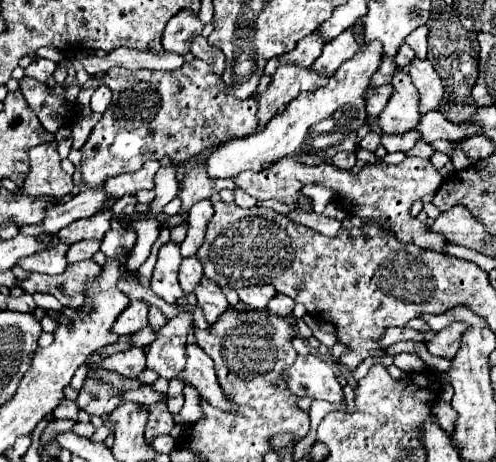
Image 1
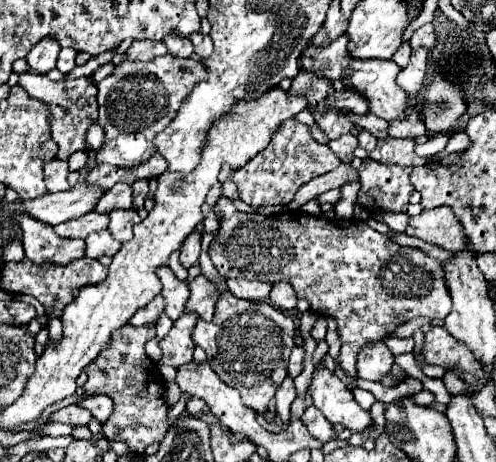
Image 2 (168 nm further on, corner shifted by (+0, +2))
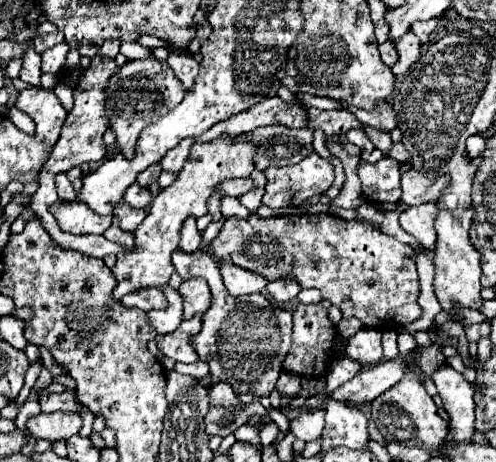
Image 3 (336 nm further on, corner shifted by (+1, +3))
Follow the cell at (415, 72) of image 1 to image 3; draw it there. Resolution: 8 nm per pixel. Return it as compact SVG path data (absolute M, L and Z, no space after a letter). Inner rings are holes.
M406 33L404 37L400 37L396 41L396 49L398 49L400 57L398 57L396 65L392 67L392 71L394 71L394 75L404 75L418 61L422 45L414 33Z

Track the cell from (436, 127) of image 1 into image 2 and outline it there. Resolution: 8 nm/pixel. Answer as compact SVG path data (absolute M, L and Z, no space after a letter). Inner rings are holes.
M407 110L407 116L403 120L395 120L389 124L389 136L391 138L417 138L427 134L423 122L419 122L419 114L415 110Z

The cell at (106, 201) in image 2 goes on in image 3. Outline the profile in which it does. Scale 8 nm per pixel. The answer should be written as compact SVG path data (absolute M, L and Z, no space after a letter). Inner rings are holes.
M134 183L134 185L130 185L130 189L126 189L122 201L130 203L132 207L146 207L146 205L152 203L152 197L150 197L148 189L144 189L138 183Z

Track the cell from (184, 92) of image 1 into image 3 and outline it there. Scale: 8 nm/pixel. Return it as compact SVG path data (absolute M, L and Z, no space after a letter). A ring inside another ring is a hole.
M154 57L128 61L118 69L118 73L108 81L106 87L106 105L104 113L110 119L110 129L116 135L118 153L126 157L134 157L136 139L144 127L164 117L172 107L176 107L184 97L184 85L178 81L174 71L166 61L158 61Z

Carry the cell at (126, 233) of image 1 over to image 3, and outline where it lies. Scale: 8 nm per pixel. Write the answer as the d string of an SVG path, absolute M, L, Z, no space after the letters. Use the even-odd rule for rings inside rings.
M118 203L116 207L114 207L114 215L118 217L118 225L122 227L122 231L134 231L140 223L142 223L142 219L146 217L146 213L144 213L144 209L134 209L134 207L130 207L130 205L124 205L124 203Z

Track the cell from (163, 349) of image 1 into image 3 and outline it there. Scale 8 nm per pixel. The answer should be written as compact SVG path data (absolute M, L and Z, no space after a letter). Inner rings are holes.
M194 315L188 321L182 321L180 327L172 333L166 333L160 341L158 341L158 349L180 363L196 363L198 361L198 353L194 351L192 343L190 343L190 335L198 333L202 327L202 315Z

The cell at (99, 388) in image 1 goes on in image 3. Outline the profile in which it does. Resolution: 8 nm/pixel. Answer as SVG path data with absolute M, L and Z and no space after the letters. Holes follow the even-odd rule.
M64 411L40 413L28 419L26 425L36 439L58 441L58 439L68 439L76 435L82 427L82 417L78 413L64 413Z

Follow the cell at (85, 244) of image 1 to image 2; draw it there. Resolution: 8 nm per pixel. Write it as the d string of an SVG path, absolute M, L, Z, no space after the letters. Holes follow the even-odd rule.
M101 230L101 232L95 232L95 234L89 234L85 238L87 242L87 252L85 256L89 258L101 258L101 256L113 256L119 252L121 248L121 242L117 242L109 230Z

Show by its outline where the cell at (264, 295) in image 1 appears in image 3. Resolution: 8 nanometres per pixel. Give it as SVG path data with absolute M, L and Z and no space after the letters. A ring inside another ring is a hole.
M220 265L220 273L222 273L226 289L234 297L242 297L242 295L250 295L250 293L262 293L268 285L268 281L262 275L246 271L246 269L236 267L236 265Z

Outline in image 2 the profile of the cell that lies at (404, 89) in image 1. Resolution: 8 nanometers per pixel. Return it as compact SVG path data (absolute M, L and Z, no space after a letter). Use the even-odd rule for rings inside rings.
M341 34L329 46L321 46L321 48L309 46L309 48L305 48L305 52L299 58L299 68L313 72L317 78L329 78L331 82L341 80L345 90L355 90L361 96L365 96L365 92L371 92L371 114L375 114L387 122L403 118L403 114L407 110L407 94L395 82L401 68L393 60L359 60L359 58L353 58L347 50L347 44L349 44L349 36Z

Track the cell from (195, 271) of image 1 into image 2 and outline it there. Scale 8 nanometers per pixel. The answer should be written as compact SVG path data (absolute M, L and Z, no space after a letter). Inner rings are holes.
M193 230L181 246L181 264L185 268L197 264L199 262L199 252L201 252L201 232Z

